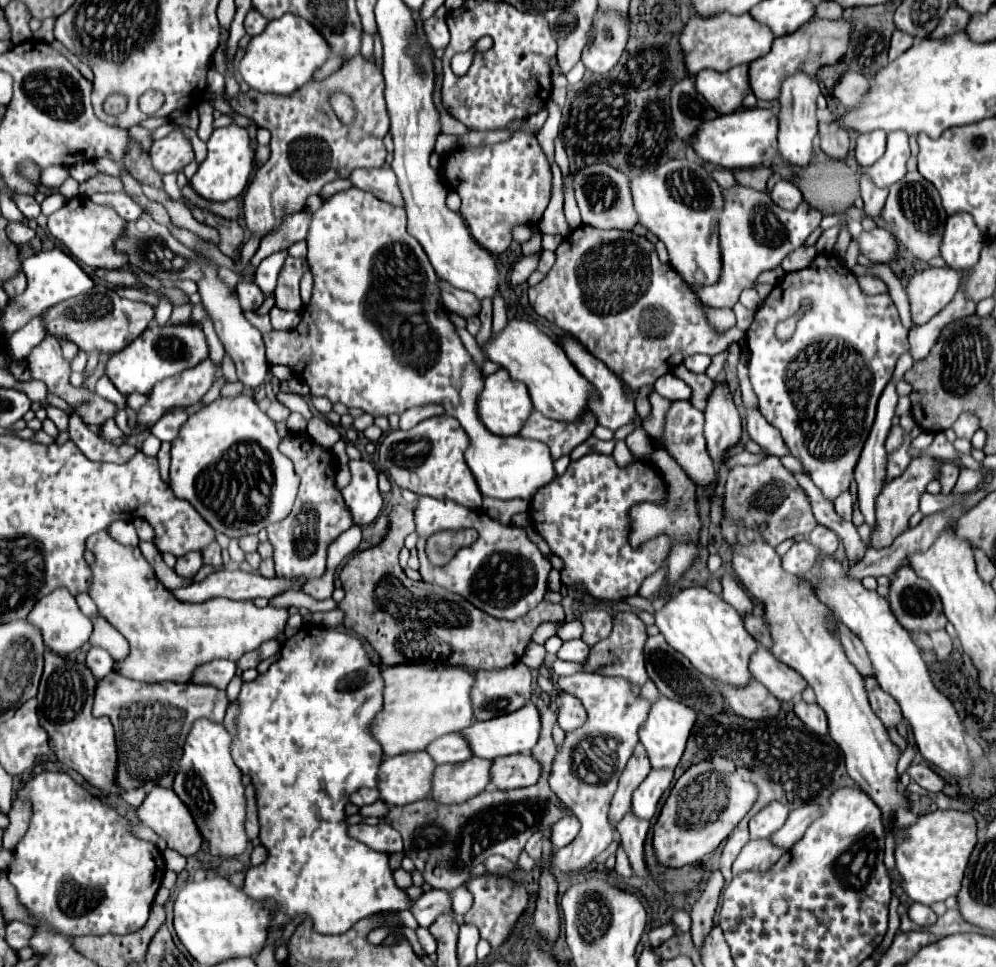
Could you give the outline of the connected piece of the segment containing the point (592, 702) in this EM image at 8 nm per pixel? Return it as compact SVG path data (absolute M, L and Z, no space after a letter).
M580 672L574 676L562 676L558 686L574 696L578 696L586 708L586 724L578 730L566 732L566 738L552 762L550 788L564 806L580 820L582 828L578 836L564 848L554 852L552 868L562 874L582 872L592 864L592 860L606 850L606 846L616 838L616 828L610 826L610 818L604 800L604 788L614 790L626 762L630 760L634 746L638 744L638 730L646 722L652 702L640 698L640 688L630 686L626 678L602 678L602 674Z

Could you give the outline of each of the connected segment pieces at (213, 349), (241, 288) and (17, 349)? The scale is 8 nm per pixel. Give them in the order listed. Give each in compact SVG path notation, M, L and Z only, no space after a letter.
M206 318L206 320L204 320L204 324L202 324L202 330L204 330L204 336L206 336L206 344L208 344L210 358L212 358L214 362L218 362L218 374L216 374L216 378L218 378L218 376L222 376L222 368L220 368L220 366L222 366L224 346L222 346L220 338L214 334L214 326L212 326L210 318Z
M240 282L236 286L236 292L238 292L238 300L240 300L242 310L256 310L264 302L262 290L252 282Z
M34 318L30 320L24 328L20 328L18 332L14 332L8 340L8 354L14 360L26 360L26 354L30 354L30 350L34 346L38 346L38 342L42 342L42 338L46 336L46 328L42 324L42 318Z

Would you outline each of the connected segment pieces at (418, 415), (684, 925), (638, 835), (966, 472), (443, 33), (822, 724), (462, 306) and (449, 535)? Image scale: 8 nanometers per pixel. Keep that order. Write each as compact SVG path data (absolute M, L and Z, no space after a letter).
M438 404L408 408L408 410L400 416L400 430L410 430L410 428L414 428L418 422L422 422L422 420L426 420L426 418L432 418L432 416L438 416L438 414L444 414L444 408L438 406Z
M674 912L672 922L676 924L676 934L682 934L682 932L690 930L690 916L686 912Z
M630 810L626 812L626 818L622 818L622 822L618 822L620 840L630 858L632 872L638 878L648 878L646 866L644 866L644 856L642 856L642 846L644 846L648 828L650 828L650 824L642 818L634 818L634 814L630 814Z
M962 468L960 470L960 478L956 482L956 486L952 488L950 494L962 494L962 492L968 492L972 488L976 488L980 482L980 472L974 472L970 468Z
M436 16L428 18L428 20L424 20L422 28L426 32L426 38L428 38L430 46L446 46L450 42L448 26L446 26L446 22L442 18L436 18Z
M798 700L794 704L794 712L796 716L804 722L804 726L816 734L826 734L828 732L828 722L826 722L826 714L820 710L818 704L806 704L802 700Z
M442 282L440 290L442 290L442 302L450 312L460 314L462 318L466 318L466 314L480 314L480 302L478 298L474 298L474 294L458 290L448 282Z
M446 530L446 532L438 532L438 534L432 534L428 538L428 560L432 564L448 564L456 552L462 548L462 546L470 546L472 534L474 530L464 530L464 532L452 532L452 530Z

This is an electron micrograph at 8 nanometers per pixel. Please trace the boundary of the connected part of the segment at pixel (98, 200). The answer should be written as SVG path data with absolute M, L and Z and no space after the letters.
M124 192L120 194L92 194L90 200L100 206L112 206L124 220L138 220L142 214L142 208Z

